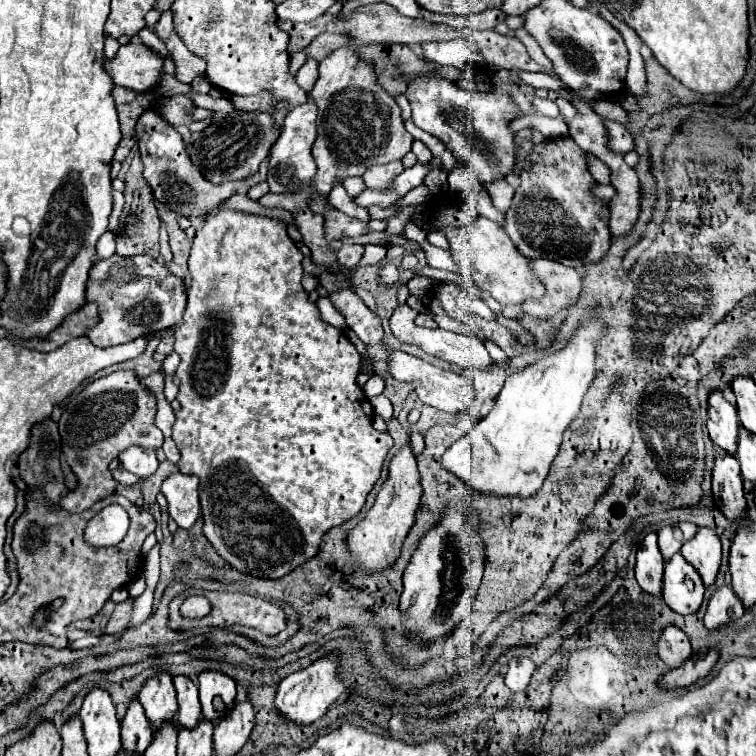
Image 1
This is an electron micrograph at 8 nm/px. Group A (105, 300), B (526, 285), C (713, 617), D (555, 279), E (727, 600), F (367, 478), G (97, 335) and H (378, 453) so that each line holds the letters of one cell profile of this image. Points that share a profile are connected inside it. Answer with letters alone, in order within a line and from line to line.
A G
B
C E
D
F H

